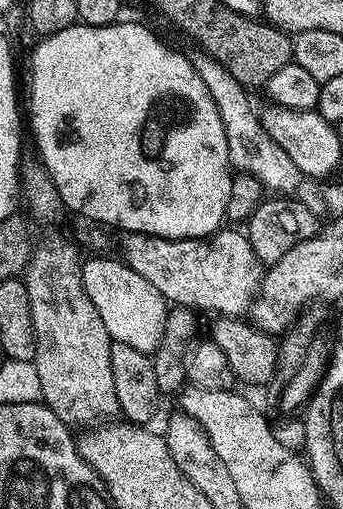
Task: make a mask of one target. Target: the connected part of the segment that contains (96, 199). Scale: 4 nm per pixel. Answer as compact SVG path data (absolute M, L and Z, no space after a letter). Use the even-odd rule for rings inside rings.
M121 20L112 26L85 26L77 24L66 28L57 34L50 34L39 39L40 43L32 50L32 87L28 90L28 106L26 102L26 122L32 125L32 134L36 137L36 150L39 161L43 162L48 169L48 175L54 180L54 188L58 188L58 196L64 201L64 210L73 210L81 214L92 224L101 227L117 226L128 234L149 234L159 238L178 240L179 238L202 238L205 239L216 233L225 225L227 201L230 199L231 182L234 171L228 160L228 145L226 144L226 132L222 128L222 118L218 116L218 108L214 104L196 104L198 100L210 100L200 98L200 85L204 82L196 74L184 74L184 66L180 66L179 49L168 45L165 50L158 50L158 56L152 56L152 36L149 31L140 30L136 22ZM160 94L184 94L188 102L192 102L192 122L184 126L184 130L176 130L172 138L168 138L168 150L164 150L164 158L160 162L144 162L140 158L140 150L136 150L136 126L140 126L140 118L144 118L144 110L148 110L148 102L152 98L160 98Z

